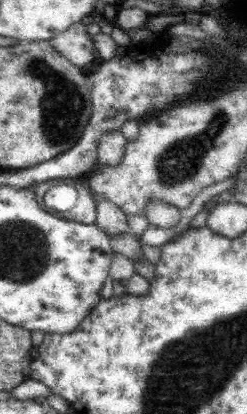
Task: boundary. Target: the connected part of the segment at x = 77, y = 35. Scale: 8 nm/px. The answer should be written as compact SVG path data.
M81 22L73 24L62 34L51 38L49 42L58 54L79 70L91 66L95 60L92 38L87 34Z

